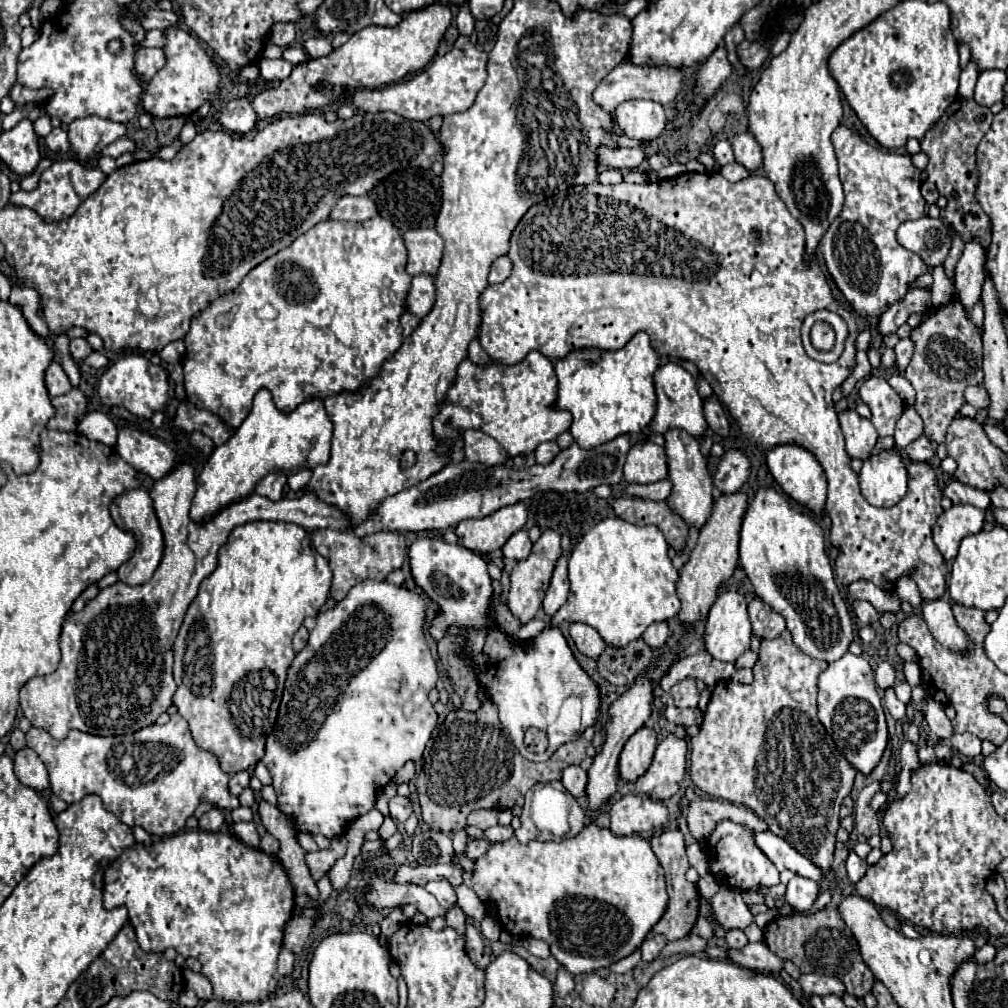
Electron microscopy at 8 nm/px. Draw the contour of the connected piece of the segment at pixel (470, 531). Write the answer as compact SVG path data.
M523 502L503 506L501 510L481 518L481 520L461 520L455 528L455 534L461 538L461 544L473 552L489 554L503 548L503 544L525 526L527 506Z

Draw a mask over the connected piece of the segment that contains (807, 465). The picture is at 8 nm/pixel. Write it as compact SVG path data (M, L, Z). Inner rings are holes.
M779 444L767 452L767 466L769 466L773 478L777 480L777 484L785 490L785 494L789 494L793 500L801 502L815 514L821 514L821 510L825 508L825 498L827 498L825 496L827 480L825 480L825 472L823 472L821 464L807 448L797 446L797 444Z

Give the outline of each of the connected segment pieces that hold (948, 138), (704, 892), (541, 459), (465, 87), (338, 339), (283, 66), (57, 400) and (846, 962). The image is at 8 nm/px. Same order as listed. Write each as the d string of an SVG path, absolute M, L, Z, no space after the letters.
M959 96L941 116L941 120L921 140L921 150L929 156L929 164L927 164L929 182L933 182L939 194L947 198L945 220L955 228L955 232L963 238L963 242L971 242L973 238L977 238L977 242L981 242L985 250L989 248L991 242L991 222L989 216L981 210L981 204L977 202L975 196L979 182L975 150L981 138L987 134L991 122L993 122L993 112L987 106L977 104L973 98L967 100Z
M707 874L707 876L703 876L703 878L697 882L697 888L699 888L699 894L701 894L705 900L711 900L711 898L719 892L721 884L719 884L711 874Z
M543 442L543 444L539 444L537 450L535 450L535 462L539 462L539 464L549 464L557 454L559 454L557 442Z
M459 36L445 56L435 58L425 70L417 72L413 78L401 80L379 90L357 90L349 96L355 106L365 112L395 112L407 120L427 122L433 116L447 116L469 110L475 102L477 92L485 84L485 66L487 54L483 50L477 50L471 44L469 36Z
M381 216L369 218L365 222L319 222L317 226L313 226L311 230L301 234L291 246L287 246L285 250L267 258L259 266L255 266L243 278L243 282L237 286L235 292L221 296L217 302L213 302L205 312L201 312L191 322L191 330L185 336L187 352L185 352L185 360L183 360L187 400L191 404L195 404L195 408L213 412L215 416L219 416L225 422L227 428L231 428L235 432L237 426L249 414L253 396L261 388L267 388L271 392L275 406L285 414L293 412L299 404L309 402L313 398L325 400L329 394L339 394L341 390L353 392L353 390L365 388L369 384L369 378L377 378L377 374L381 374L381 366L385 364L385 358L389 358L389 354L395 354L403 342L401 316L405 314L405 298L407 298L409 286L411 286L411 276L405 270L405 262L407 262L407 250L405 250L401 234L389 220L385 220Z
M283 58L281 60L261 60L259 70L261 70L263 80L283 80L291 74L293 64Z
M73 388L71 392L67 392L63 396L51 398L51 402L55 408L55 416L47 422L47 428L75 432L77 418L83 416L85 408L87 408L87 398L83 396L83 392L79 388Z
M833 906L821 910L813 916L791 916L791 918L777 916L775 920L771 920L765 926L763 940L773 954L777 954L785 960L791 960L803 974L817 972L817 974L839 978L845 984L847 994L851 994L855 998L863 998L873 988L875 976L863 962L855 936L843 922L839 910Z

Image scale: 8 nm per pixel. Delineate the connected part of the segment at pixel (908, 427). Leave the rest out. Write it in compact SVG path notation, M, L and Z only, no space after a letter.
M907 406L901 420L897 422L897 428L895 428L895 434L893 434L895 448L903 450L909 442L917 440L921 434L923 434L923 420L913 406Z

